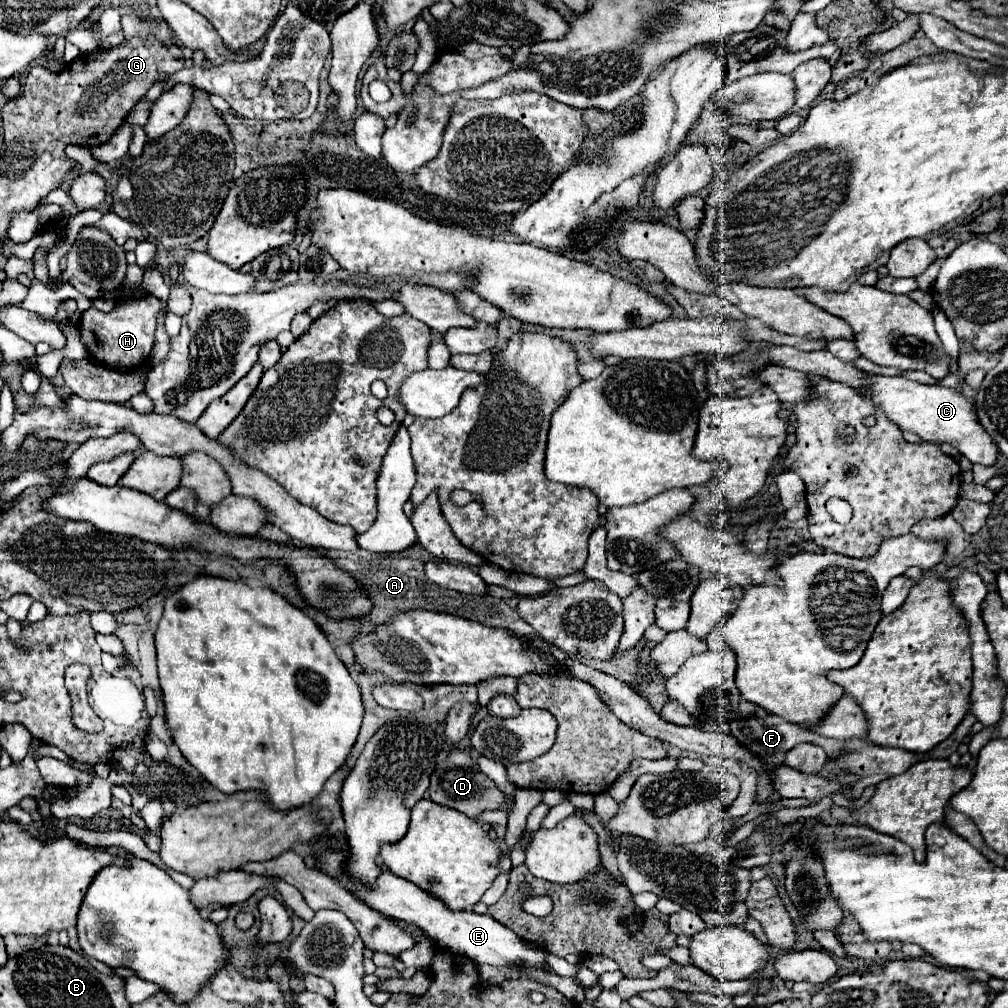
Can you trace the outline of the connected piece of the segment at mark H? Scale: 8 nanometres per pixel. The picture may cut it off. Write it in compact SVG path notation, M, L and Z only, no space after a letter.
M148 294L146 298L116 302L114 310L108 314L96 308L86 310L78 326L82 332L82 342L88 348L88 356L100 364L122 370L132 370L140 364L146 364L146 360L150 358L150 350L154 346L156 320L162 310L166 310L166 304L152 294Z

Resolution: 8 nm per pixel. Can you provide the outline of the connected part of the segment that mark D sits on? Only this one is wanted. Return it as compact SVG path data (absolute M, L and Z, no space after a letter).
M452 748L450 754L446 756L446 760L438 762L432 776L430 776L430 800L448 808L454 808L470 818L478 818L484 810L504 810L512 806L512 796L504 794L476 764L476 760L472 760L470 752L460 750L460 748Z

